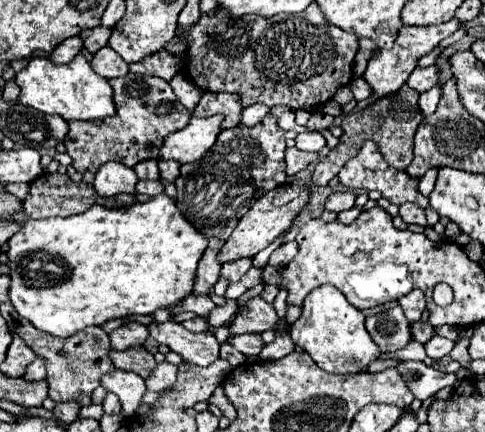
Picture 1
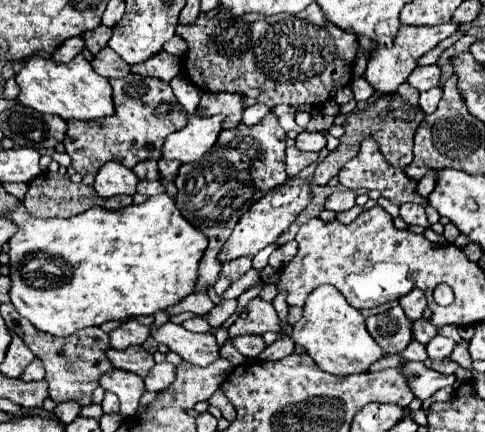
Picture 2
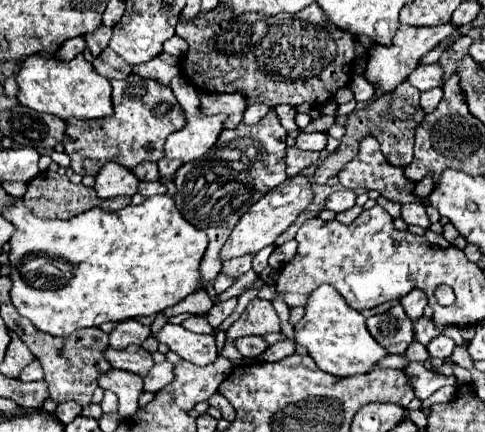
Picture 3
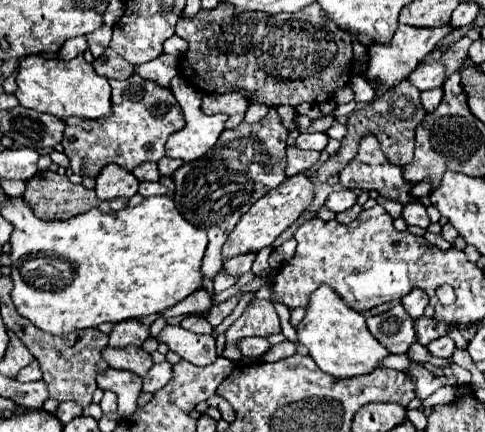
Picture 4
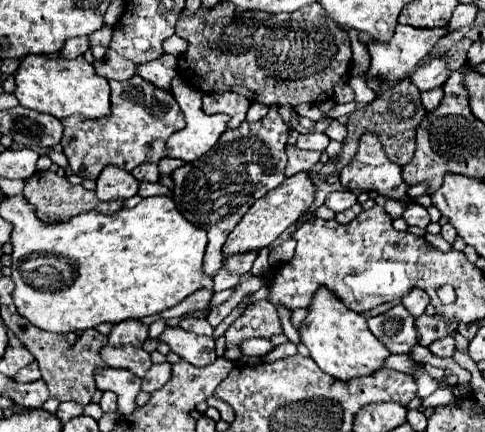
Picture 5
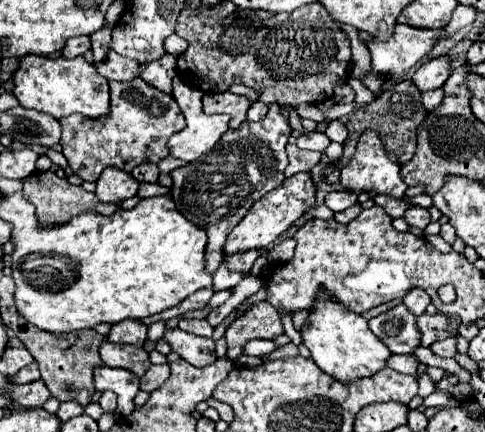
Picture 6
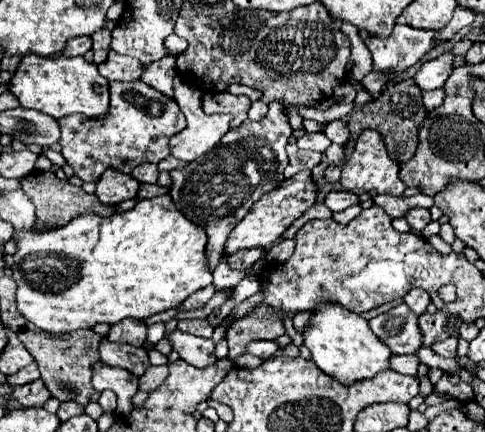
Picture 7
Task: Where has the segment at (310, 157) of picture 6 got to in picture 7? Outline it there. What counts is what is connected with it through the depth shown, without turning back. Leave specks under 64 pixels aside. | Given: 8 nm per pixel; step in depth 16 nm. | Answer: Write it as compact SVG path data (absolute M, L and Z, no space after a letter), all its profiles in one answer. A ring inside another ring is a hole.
M288 144L286 150L288 150L288 160L290 160L288 166L286 166L286 170L284 170L286 178L290 178L290 176L294 176L294 174L298 174L302 170L314 168L320 162L320 158L322 158L320 152L300 150L296 144Z

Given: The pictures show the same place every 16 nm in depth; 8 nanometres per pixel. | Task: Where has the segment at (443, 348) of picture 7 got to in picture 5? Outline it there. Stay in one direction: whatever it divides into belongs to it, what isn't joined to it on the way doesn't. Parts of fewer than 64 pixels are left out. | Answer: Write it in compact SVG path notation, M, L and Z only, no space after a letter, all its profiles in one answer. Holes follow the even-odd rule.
M446 336L444 340L434 340L428 350L434 354L434 356L440 356L440 358L448 358L454 354L456 346L454 346L454 340L450 336Z

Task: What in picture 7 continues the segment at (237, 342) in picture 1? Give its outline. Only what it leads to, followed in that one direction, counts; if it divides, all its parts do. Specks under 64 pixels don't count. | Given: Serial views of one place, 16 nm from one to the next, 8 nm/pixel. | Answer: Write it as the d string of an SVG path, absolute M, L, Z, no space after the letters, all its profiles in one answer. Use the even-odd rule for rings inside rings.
M252 340L252 344L248 344L246 352L248 354L254 354L254 356L260 356L260 358L270 358L280 346L276 342L266 342L266 340Z

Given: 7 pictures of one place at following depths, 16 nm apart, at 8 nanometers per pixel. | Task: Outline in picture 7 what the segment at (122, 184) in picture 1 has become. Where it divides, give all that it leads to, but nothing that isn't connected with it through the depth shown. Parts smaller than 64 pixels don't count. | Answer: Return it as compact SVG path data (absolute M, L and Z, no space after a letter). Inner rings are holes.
M108 168L108 172L104 172L104 176L100 176L100 180L96 182L96 196L104 204L118 204L122 200L134 198L138 186L140 184L130 174Z

